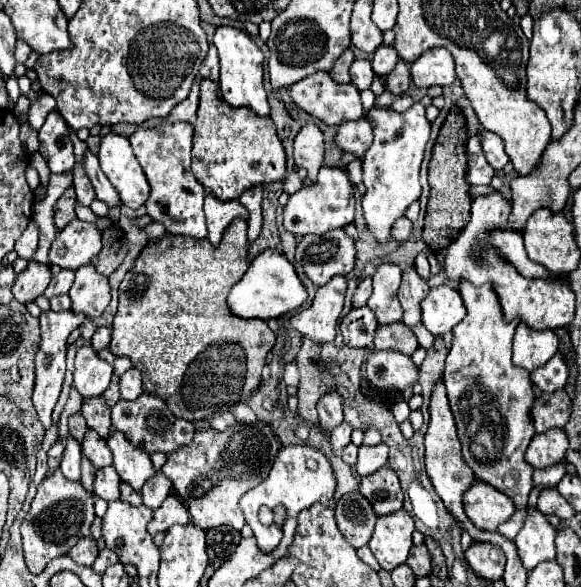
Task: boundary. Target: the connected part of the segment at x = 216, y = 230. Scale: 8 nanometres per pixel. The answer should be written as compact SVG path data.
M205 196L205 216L207 216L207 228L209 236L207 240L217 246L221 242L221 236L229 222L233 218L247 218L247 208L239 200L219 200L215 196Z

